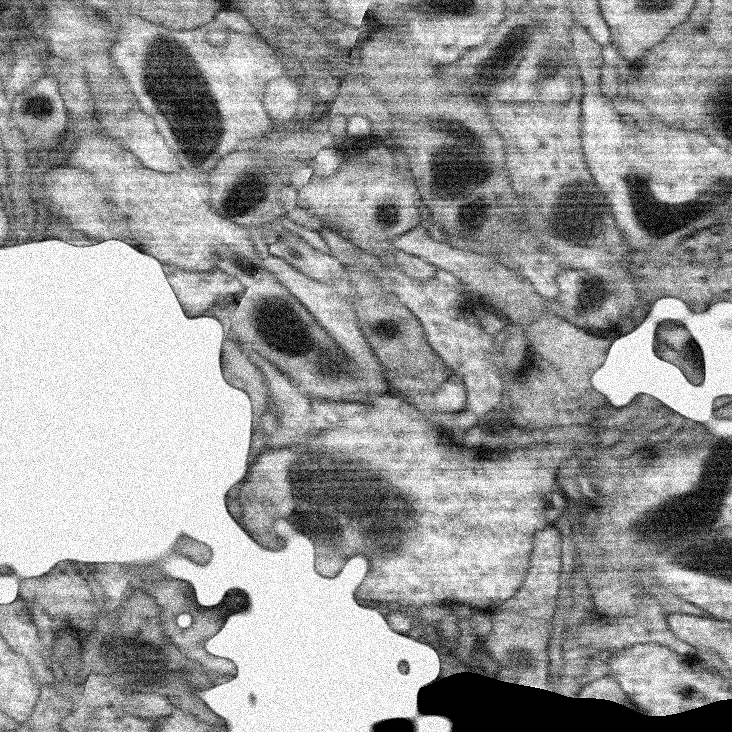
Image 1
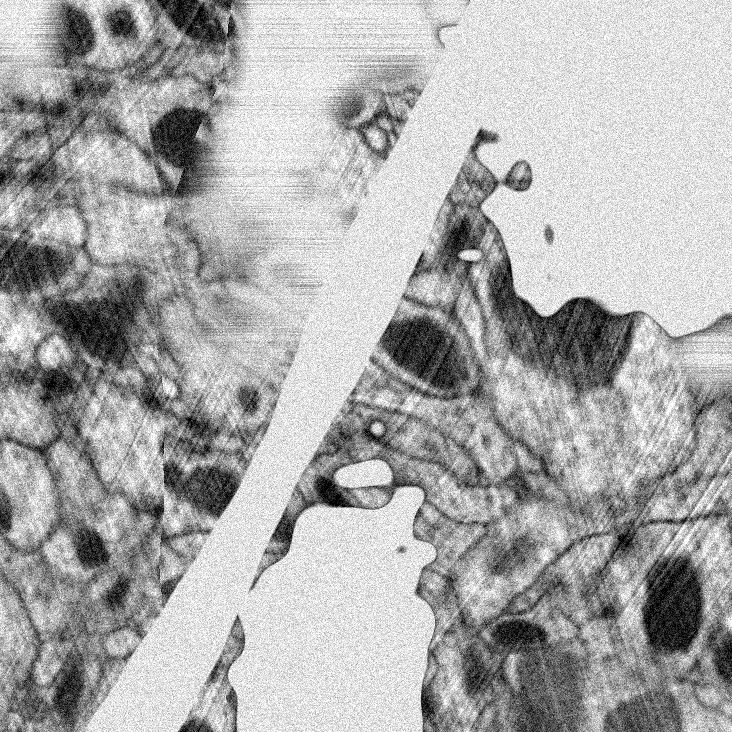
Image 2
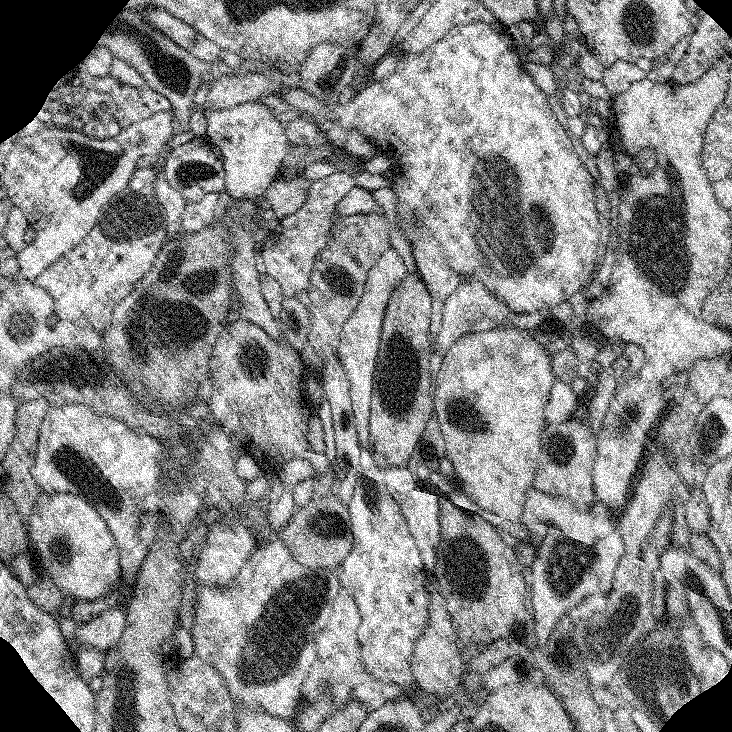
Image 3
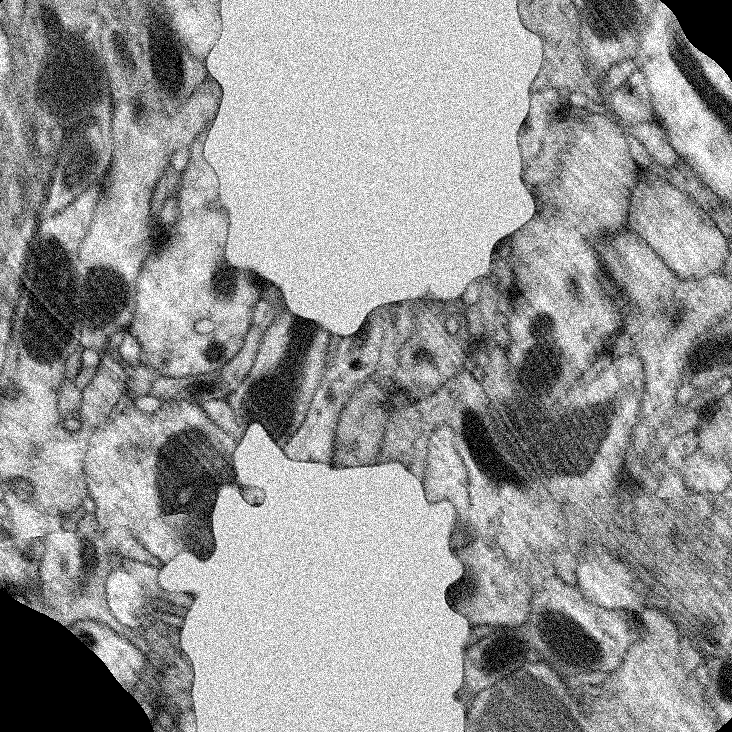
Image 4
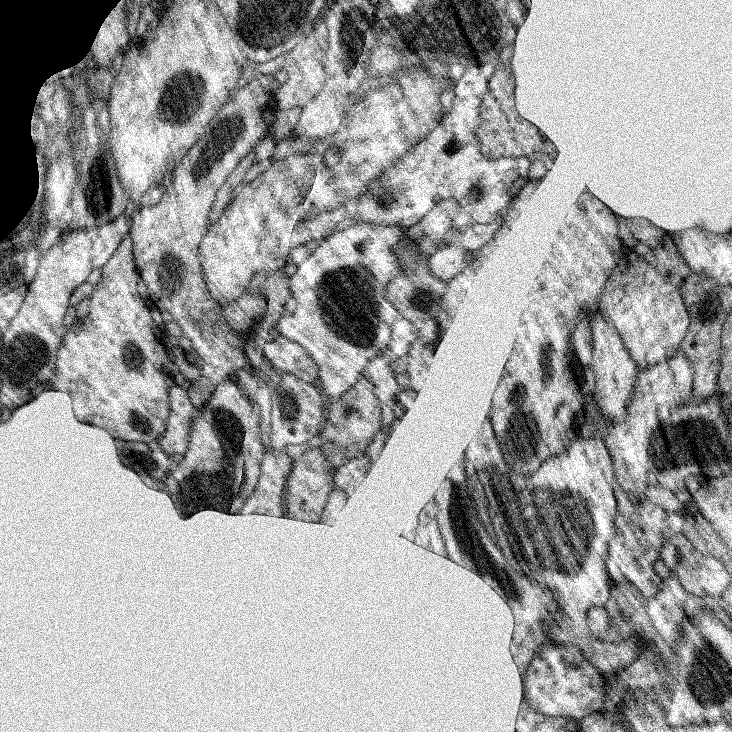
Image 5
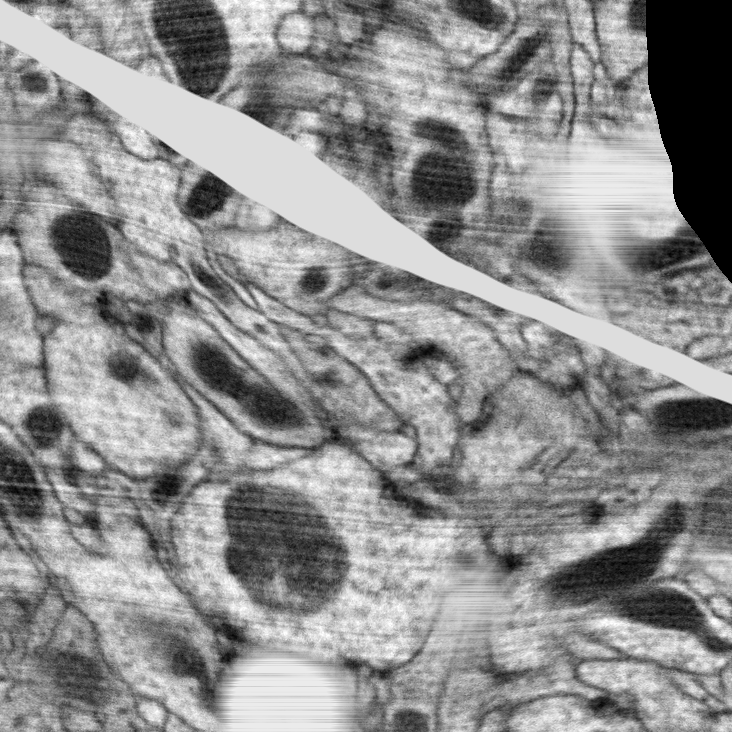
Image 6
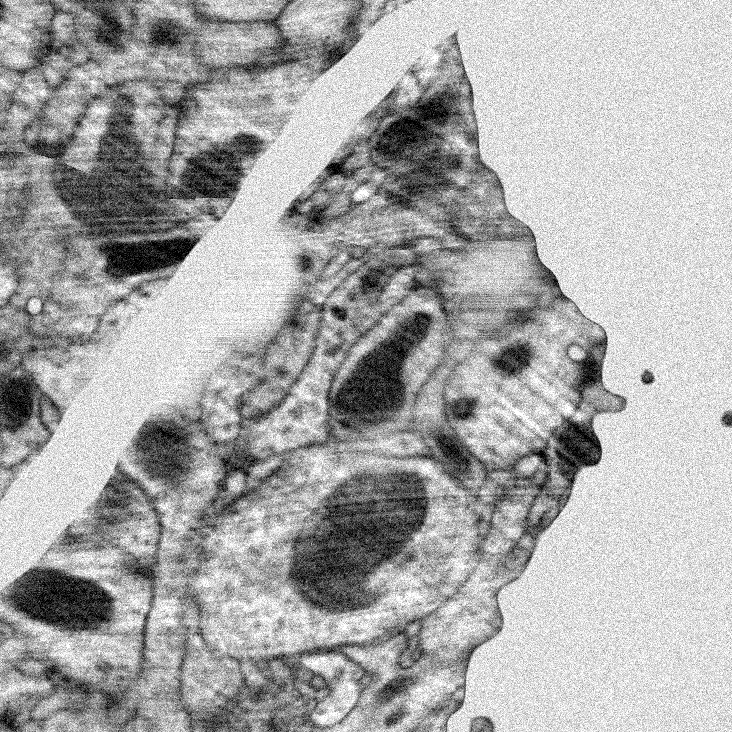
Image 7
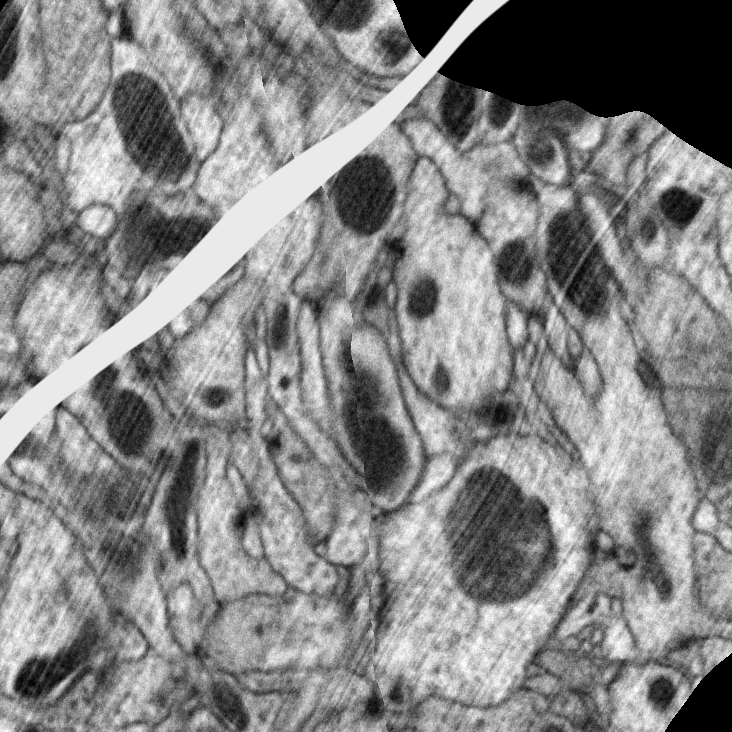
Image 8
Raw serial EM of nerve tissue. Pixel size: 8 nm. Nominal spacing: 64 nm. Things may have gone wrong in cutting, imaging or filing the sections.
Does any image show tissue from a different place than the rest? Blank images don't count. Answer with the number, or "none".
none

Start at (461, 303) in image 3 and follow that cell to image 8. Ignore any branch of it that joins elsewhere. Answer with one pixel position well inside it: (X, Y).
(442, 433)

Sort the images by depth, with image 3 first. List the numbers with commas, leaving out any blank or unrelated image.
3, 1, 6, 8, 2, 7, 4, 5

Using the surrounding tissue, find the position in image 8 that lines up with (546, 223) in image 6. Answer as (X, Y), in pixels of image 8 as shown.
(111, 534)

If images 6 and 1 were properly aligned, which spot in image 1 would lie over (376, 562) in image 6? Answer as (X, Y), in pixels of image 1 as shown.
(451, 506)

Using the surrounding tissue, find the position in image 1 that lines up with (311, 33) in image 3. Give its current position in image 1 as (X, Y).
(650, 492)

